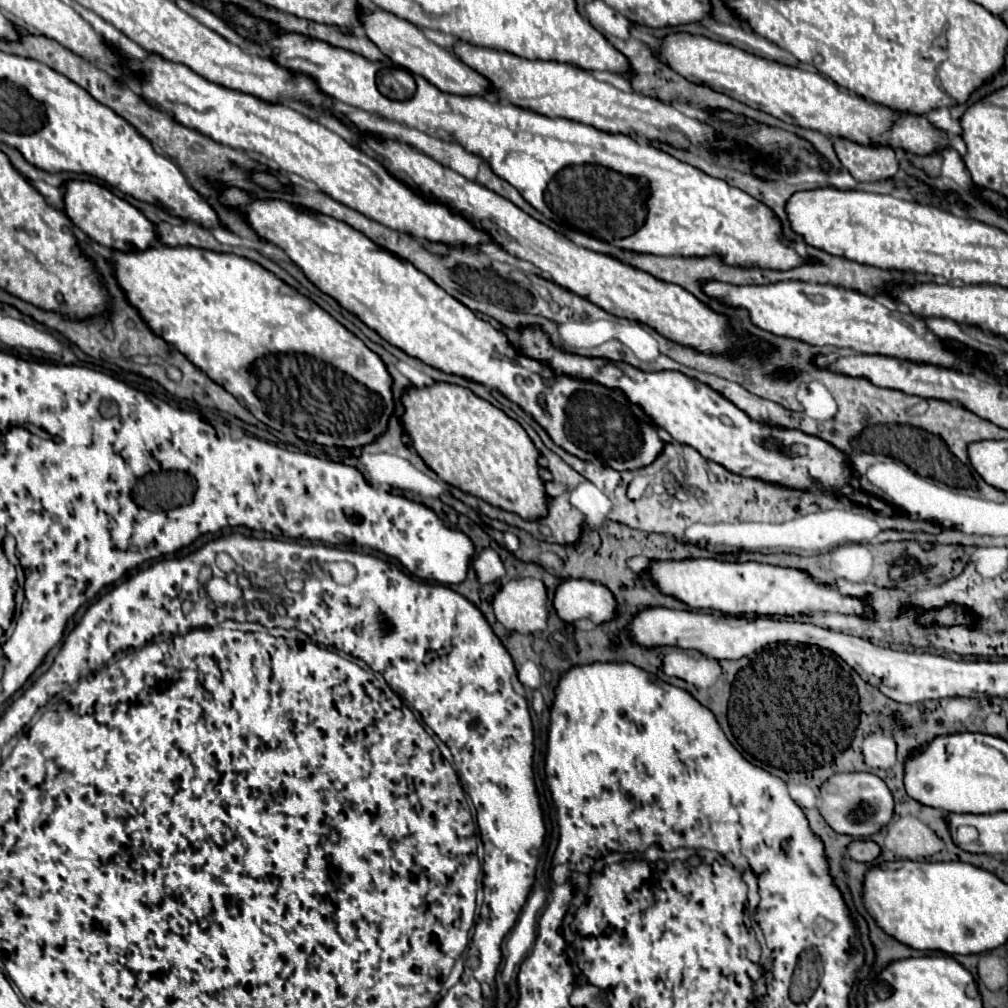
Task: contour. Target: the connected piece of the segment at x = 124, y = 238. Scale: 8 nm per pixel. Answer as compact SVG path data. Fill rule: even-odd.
M72 180L72 184L64 184L64 188L66 188L64 204L68 218L94 242L106 246L108 250L120 250L120 252L148 250L158 244L154 224L138 208L112 194L108 188L96 182L78 182L78 180Z

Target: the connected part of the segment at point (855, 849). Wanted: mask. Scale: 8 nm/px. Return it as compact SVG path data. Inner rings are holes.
M852 840L848 844L848 854L858 862L872 862L880 854L880 846L872 840Z

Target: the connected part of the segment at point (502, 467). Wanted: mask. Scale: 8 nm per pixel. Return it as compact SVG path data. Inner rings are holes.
M444 382L428 388L408 388L402 402L406 406L406 414L402 416L406 434L414 440L414 448L422 456L426 466L430 466L444 482L460 488L464 494L482 498L484 502L506 512L514 512L524 520L540 520L548 516L546 488L544 480L538 474L540 454L516 420L508 418L502 410L478 398L474 392L468 392L468 388Z

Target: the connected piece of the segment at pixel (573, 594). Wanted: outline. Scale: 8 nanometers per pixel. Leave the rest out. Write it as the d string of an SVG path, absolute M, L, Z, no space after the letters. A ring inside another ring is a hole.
M584 578L562 580L554 592L552 604L566 624L574 624L582 618L600 624L616 614L616 600L612 592L608 592L602 584Z

